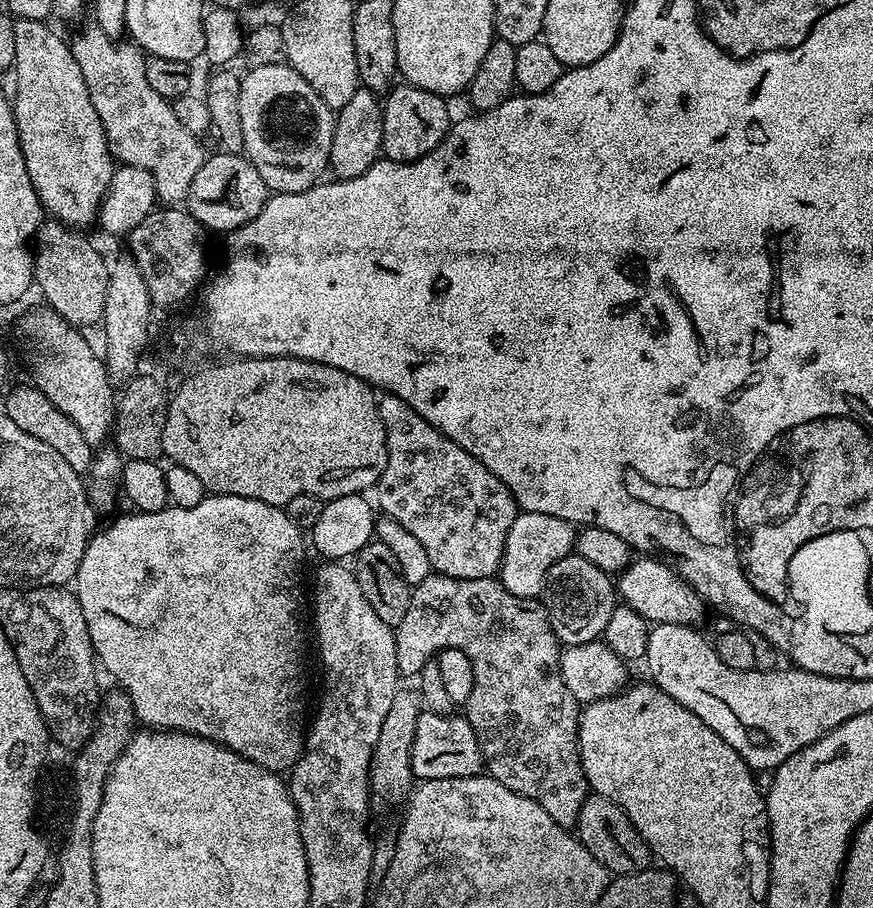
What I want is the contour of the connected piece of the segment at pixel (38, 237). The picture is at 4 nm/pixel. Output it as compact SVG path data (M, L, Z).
M45 219L34 237L34 251L32 254L32 270L34 284L44 295L43 303L53 308L66 323L73 328L88 330L91 324L99 325L104 319L106 306L106 286L108 285L109 261L84 237L77 229L68 227L58 220Z

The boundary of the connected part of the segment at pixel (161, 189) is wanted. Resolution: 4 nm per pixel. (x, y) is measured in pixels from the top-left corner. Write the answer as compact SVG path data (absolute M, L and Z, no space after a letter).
M95 26L84 28L80 36L71 37L74 62L78 62L78 70L82 70L82 78L86 82L86 90L90 90L90 102L94 102L94 110L98 110L98 118L102 118L104 133L108 139L108 148L120 164L129 164L135 168L146 170L154 178L154 190L157 201L168 206L176 206L187 201L190 182L194 182L194 174L198 174L204 165L206 151L201 141L174 115L172 101L162 98L146 79L146 56L135 43L124 38L106 35Z

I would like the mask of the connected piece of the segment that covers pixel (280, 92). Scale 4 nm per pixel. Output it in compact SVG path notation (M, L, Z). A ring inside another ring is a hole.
M286 62L283 64L275 64L274 66L258 66L257 68L249 67L248 73L243 73L240 76L240 97L238 98L238 110L242 114L242 138L244 139L243 155L248 157L248 160L256 169L258 174L262 174L262 182L266 182L269 193L275 194L298 194L305 192L311 188L313 184L321 179L320 176L329 167L328 159L330 158L330 146L334 138L334 126L336 118L333 109L326 106L326 102L322 102L322 98L318 98L318 94L314 94L314 90L306 82L306 78L302 78L302 74L298 74Z

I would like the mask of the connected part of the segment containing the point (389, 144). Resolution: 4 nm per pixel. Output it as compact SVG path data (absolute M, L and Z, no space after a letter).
M407 82L397 83L382 100L383 155L389 160L405 164L433 152L444 141L450 127L448 104L449 101L445 97L430 90L416 88Z

